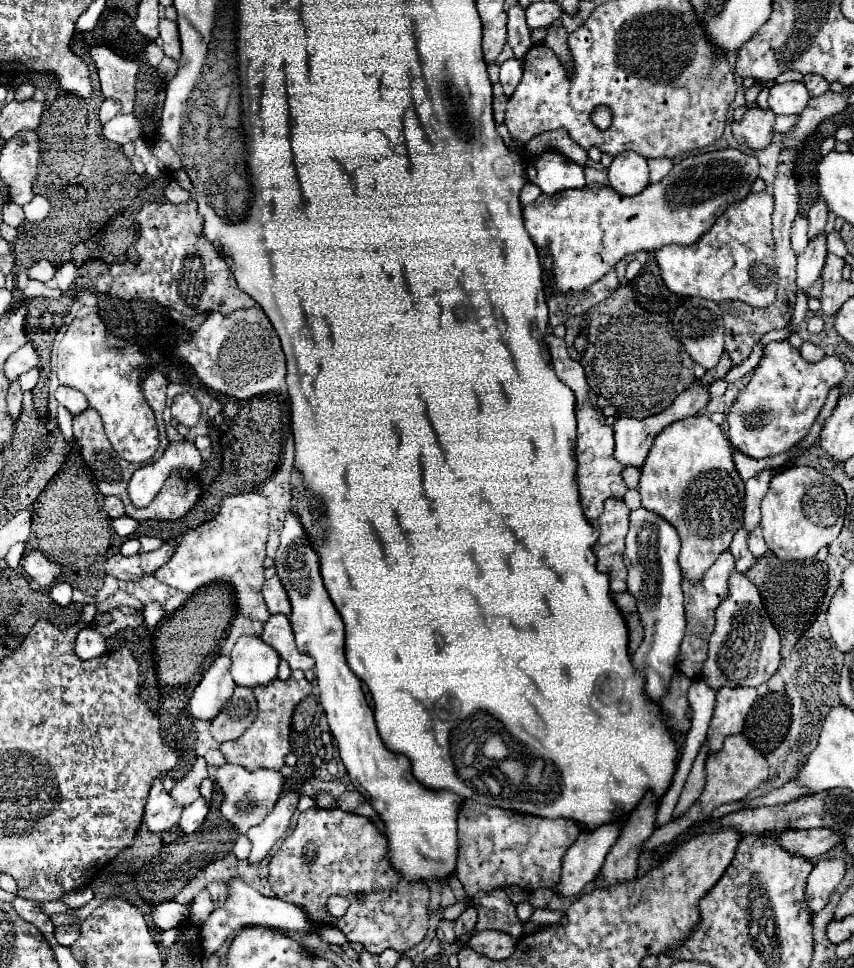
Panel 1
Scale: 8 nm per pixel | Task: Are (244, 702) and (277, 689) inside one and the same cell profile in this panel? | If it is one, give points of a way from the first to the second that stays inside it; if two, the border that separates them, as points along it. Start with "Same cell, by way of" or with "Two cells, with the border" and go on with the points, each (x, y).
Two cells, with the border (220, 744), (236, 740), (254, 723), (258, 707), (253, 689)

